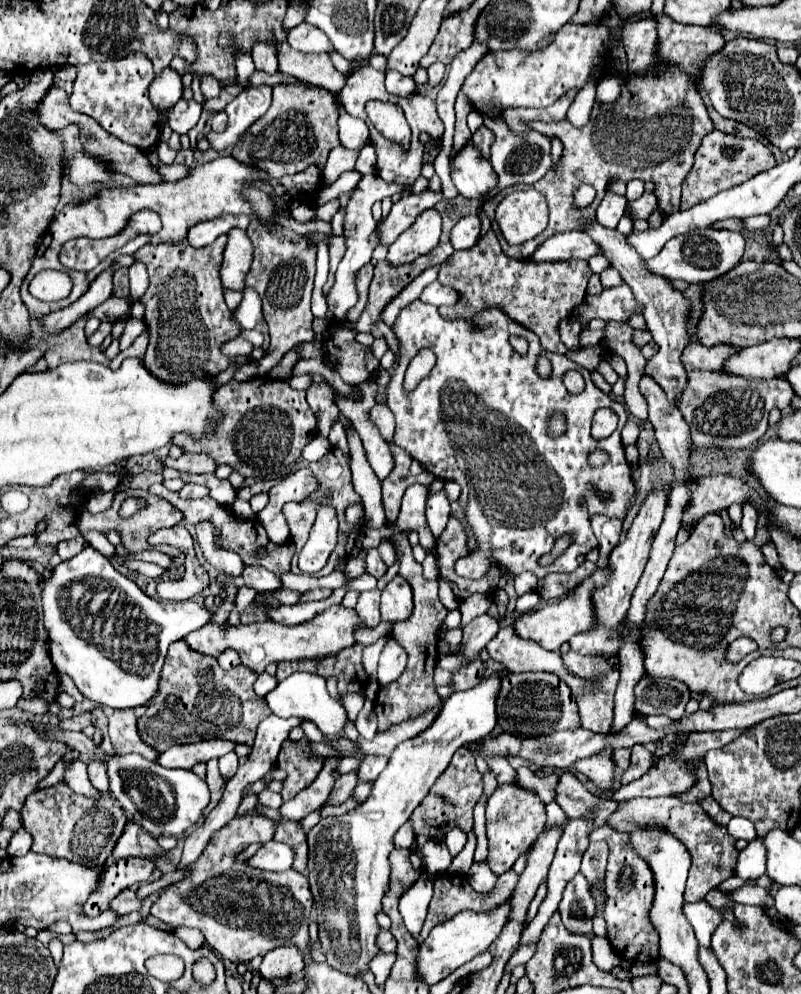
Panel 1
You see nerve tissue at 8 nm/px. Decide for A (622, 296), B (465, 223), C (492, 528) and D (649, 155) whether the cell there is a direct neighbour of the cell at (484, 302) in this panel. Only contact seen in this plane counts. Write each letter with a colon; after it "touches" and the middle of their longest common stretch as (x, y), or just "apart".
A: touches (577, 305)
B: touches (468, 248)
C: touches (521, 326)
D: touches (501, 247)

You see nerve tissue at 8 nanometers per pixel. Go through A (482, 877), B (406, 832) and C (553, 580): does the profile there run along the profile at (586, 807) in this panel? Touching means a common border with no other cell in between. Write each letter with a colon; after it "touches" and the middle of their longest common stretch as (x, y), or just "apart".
A: apart
B: apart
C: apart

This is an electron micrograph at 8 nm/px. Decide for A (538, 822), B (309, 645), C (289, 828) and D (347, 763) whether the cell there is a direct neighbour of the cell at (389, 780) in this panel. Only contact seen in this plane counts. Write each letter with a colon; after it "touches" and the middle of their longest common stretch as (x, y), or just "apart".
A: apart
B: apart
C: touches (307, 853)
D: apart

